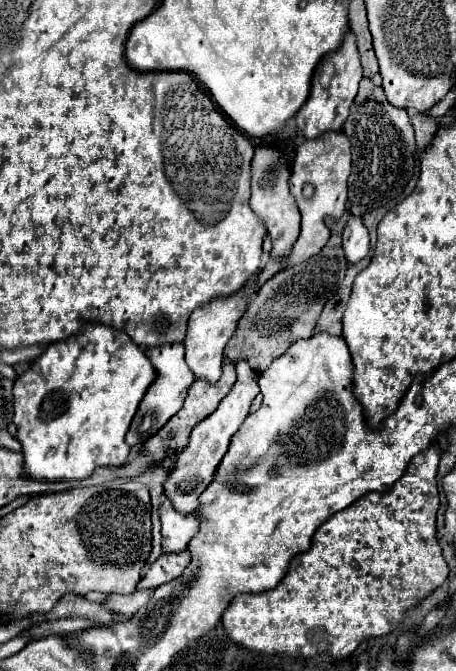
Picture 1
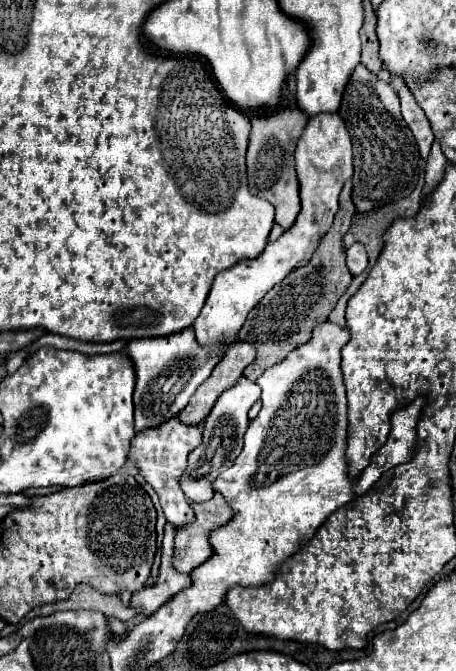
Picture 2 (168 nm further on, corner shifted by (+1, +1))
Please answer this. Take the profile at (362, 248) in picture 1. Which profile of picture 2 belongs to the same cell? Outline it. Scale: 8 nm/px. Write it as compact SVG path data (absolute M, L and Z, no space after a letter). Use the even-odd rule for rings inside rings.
M354 242L354 244L346 250L346 264L348 264L348 268L350 268L350 272L352 272L354 276L358 276L358 274L362 274L362 272L366 270L366 266L368 266L368 256L366 256L364 244Z

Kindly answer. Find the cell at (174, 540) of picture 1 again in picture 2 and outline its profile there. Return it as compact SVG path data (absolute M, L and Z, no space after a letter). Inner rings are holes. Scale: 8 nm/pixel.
M170 418L162 426L140 430L132 438L132 444L130 444L128 460L140 470L140 474L146 478L146 482L158 492L166 520L172 522L174 528L182 526L184 522L192 522L192 518L194 518L190 502L184 496L184 492L180 490L178 482L180 482L182 472L188 466L188 454L202 442L202 430L204 430L204 422L200 422L196 426L188 426L188 424L180 422L180 418Z

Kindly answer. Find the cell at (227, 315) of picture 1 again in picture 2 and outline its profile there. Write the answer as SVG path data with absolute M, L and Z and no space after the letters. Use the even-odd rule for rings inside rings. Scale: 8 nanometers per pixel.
M338 114L312 116L296 142L294 156L302 210L294 226L284 230L284 234L276 242L268 242L258 258L238 262L236 266L232 266L232 270L224 270L224 274L216 276L204 310L194 322L194 332L200 346L226 350L238 336L238 330L242 328L248 312L292 270L310 262L320 238L332 226L334 214L338 210L338 194L342 190L342 184L352 176L352 142L344 120Z

